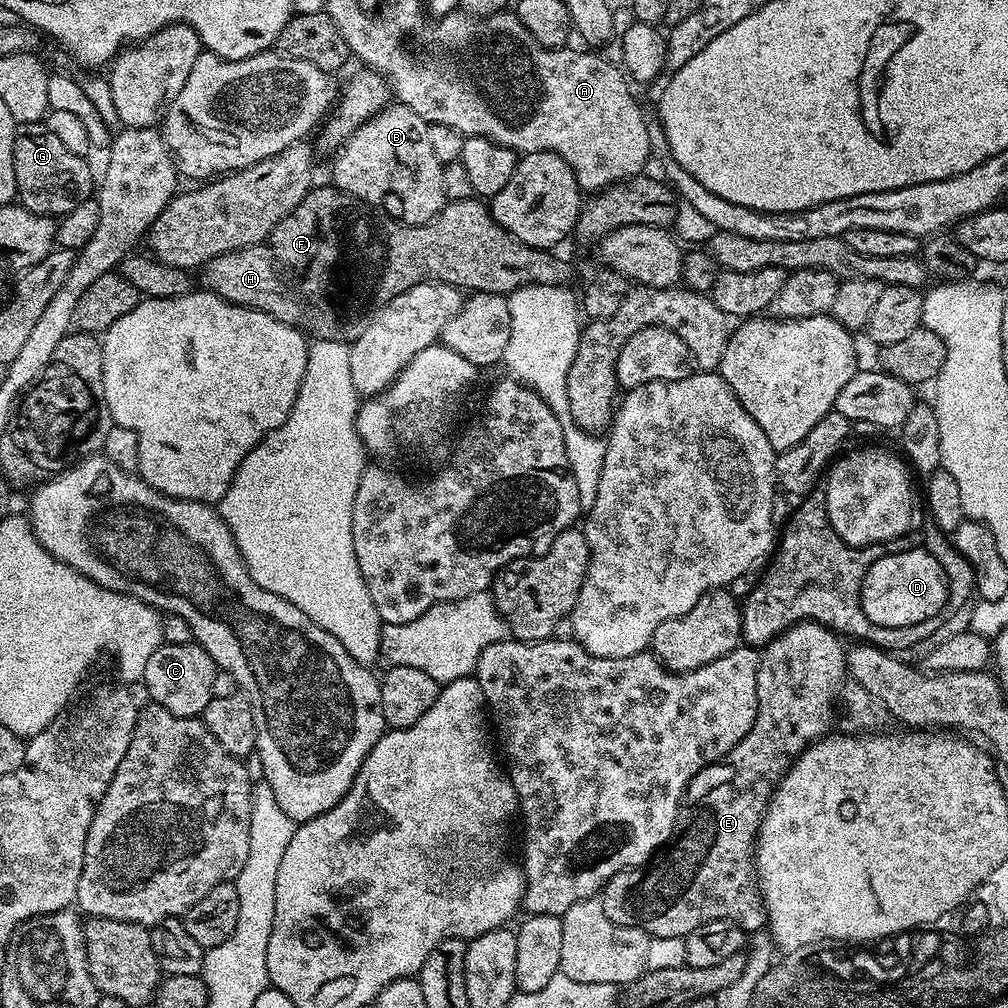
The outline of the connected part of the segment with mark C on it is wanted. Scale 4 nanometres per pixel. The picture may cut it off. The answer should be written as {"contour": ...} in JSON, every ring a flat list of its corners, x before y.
{"contour":[[167,642,153,647,150,651,150,662,142,683,148,687,148,700,151,703,170,710,170,714,199,717,204,708,212,701,212,687,218,671,217,661,211,651,203,644,169,644]]}

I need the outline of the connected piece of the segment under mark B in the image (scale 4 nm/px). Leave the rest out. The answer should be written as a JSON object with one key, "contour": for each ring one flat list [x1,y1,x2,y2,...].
{"contour":[[399,102,370,118,350,137,347,144,335,153,331,183,342,192,348,192,368,205,382,208,402,224,427,224,435,221,444,209,448,195,444,189,444,165,434,154,434,146,428,133,429,123,414,110]]}

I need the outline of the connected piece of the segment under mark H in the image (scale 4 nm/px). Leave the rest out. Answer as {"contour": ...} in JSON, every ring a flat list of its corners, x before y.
{"contour":[[267,243,255,244,249,248,239,248,222,254,203,265,203,272,203,287,221,296,222,299,230,301,231,304,240,304,244,308,265,312,284,324,295,325,300,312,302,316,301,297,293,291,288,280,274,268,272,250]]}

